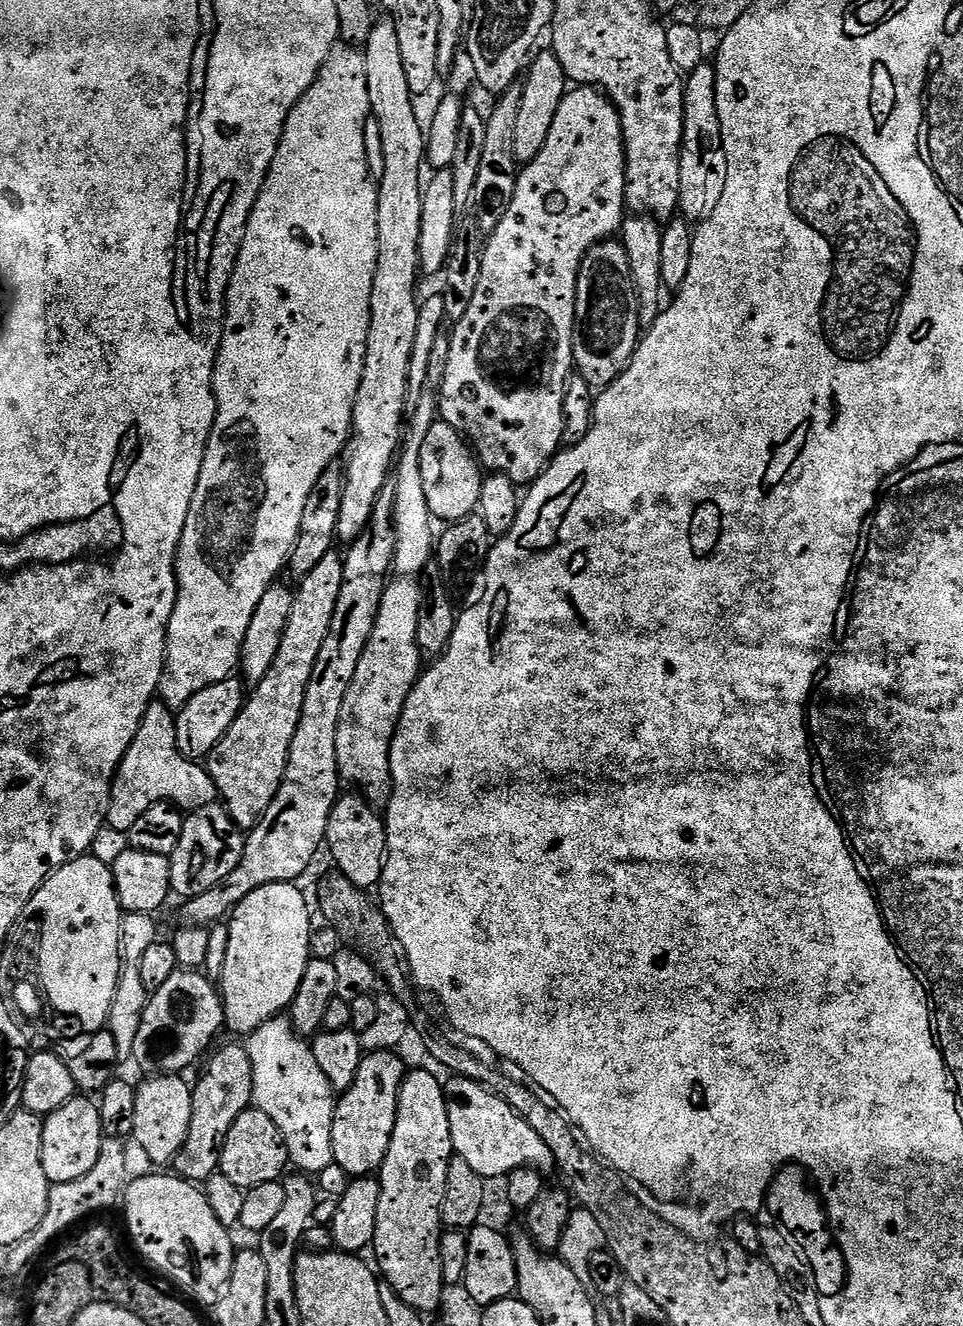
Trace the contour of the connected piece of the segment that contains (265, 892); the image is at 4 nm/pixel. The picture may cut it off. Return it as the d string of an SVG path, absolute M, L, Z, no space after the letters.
M292 882L282 884L267 884L258 890L254 890L250 894L246 894L246 898L242 898L242 902L237 904L230 913L230 919L227 921L228 926L228 945L226 946L226 966L222 978L218 982L219 991L222 993L224 1002L224 1022L227 1031L237 1032L237 1037L246 1038L254 1030L258 1030L258 1026L262 1026L266 1022L270 1022L275 1016L287 1013L292 1006L292 999L298 994L298 986L302 982L302 974L306 974L306 966L308 965L312 952L312 912L308 909L308 900L302 893L296 889L297 885Z

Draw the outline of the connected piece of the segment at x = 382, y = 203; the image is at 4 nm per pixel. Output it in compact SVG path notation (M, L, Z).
M388 18L388 20L377 19L372 29L370 30L369 38L366 44L363 45L362 55L366 62L366 86L370 94L370 106L372 107L370 116L378 122L378 130L382 130L382 174L378 178L378 266L374 274L374 290L370 294L370 310L372 317L370 318L370 334L368 335L368 345L366 346L366 358L364 359L364 369L362 370L362 382L358 386L358 398L354 402L354 414L352 415L352 435L346 445L346 457L348 462L344 467L344 489L342 490L341 513L338 514L338 524L336 535L342 541L351 542L363 532L368 525L370 514L374 510L374 502L378 498L378 494L382 490L382 486L390 479L390 473L394 468L394 461L397 459L398 453L402 448L402 433L406 428L406 414L404 418L404 408L409 407L407 400L407 378L410 374L410 360L411 351L414 348L414 338L417 333L418 314L420 304L416 300L416 276L420 272L420 255L418 254L418 238L422 230L422 198L424 197L422 191L422 176L420 180L420 167L423 169L426 164L426 128L420 120L416 117L416 108L414 97L410 86L406 82L406 66L402 66L402 49L398 46L398 30L396 29L395 19Z

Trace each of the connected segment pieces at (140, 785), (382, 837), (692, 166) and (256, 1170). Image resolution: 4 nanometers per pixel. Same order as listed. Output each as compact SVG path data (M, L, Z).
M163 702L152 703L138 726L138 734L134 734L134 742L130 742L130 750L126 750L122 758L116 777L112 779L107 827L112 827L120 834L127 834L130 826L134 826L134 822L138 822L138 818L142 818L142 814L146 814L146 810L150 810L150 806L155 804L170 803L181 810L195 810L217 803L217 800L216 784L212 781L212 775L208 773L207 767L195 760L187 760L180 753L180 747L176 744L176 717L173 709L167 708Z
M359 794L341 795L330 814L327 851L332 851L332 860L337 864L339 875L347 878L356 888L372 890L379 885L384 873L384 857L388 855L388 830L386 820L375 807Z
M711 63L699 64L684 80L684 141L680 147L680 207L679 215L689 222L703 222L714 214L718 202L722 202L722 190L726 190L728 163L722 146L722 126L718 122L718 98L716 97L716 69Z
M250 1106L245 1112L238 1114L222 1146L219 1175L230 1178L234 1186L247 1190L254 1186L262 1186L266 1182L280 1180L289 1168L286 1142L282 1138L282 1130L274 1126L274 1118L270 1118L270 1114L255 1106Z

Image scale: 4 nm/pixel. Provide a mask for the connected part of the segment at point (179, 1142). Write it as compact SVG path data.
M156 1074L143 1085L137 1087L136 1097L138 1098L137 1109L134 1110L134 1130L131 1139L148 1155L152 1164L171 1165L177 1154L182 1150L186 1142L186 1134L190 1130L190 1114L192 1113L192 1090L193 1085L184 1081L185 1077L180 1074Z

